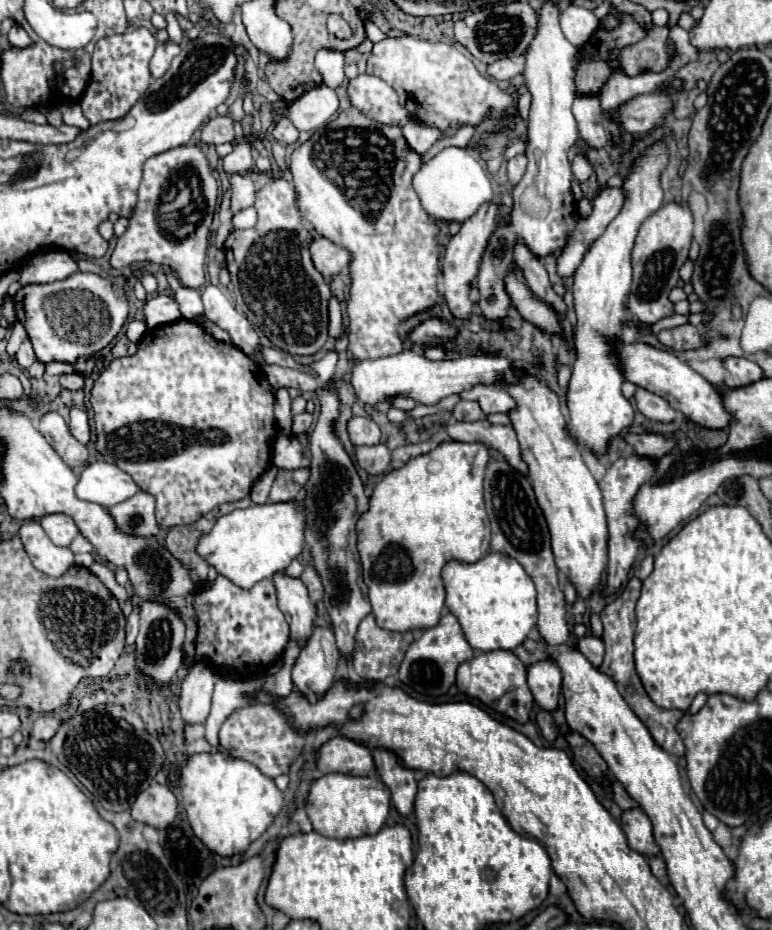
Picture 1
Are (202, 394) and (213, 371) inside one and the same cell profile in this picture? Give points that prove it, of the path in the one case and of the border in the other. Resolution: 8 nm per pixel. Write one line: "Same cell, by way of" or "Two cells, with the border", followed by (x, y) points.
Same cell, by way of (210, 384)

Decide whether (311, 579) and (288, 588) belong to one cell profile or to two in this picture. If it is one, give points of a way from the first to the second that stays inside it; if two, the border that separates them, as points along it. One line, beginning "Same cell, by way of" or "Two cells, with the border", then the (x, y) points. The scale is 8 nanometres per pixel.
Two cells, with the border (300, 578), (304, 582), (306, 589), (308, 589), (310, 599), (312, 599), (312, 601), (315, 604), (319, 605)

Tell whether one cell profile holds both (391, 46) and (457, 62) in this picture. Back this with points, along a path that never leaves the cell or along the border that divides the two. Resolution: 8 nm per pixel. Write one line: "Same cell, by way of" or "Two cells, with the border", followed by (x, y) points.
Same cell, by way of (440, 68)

